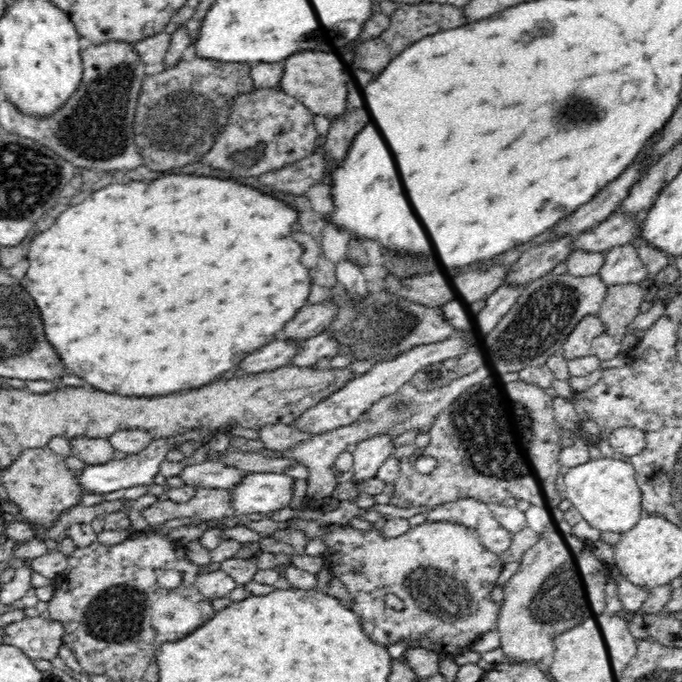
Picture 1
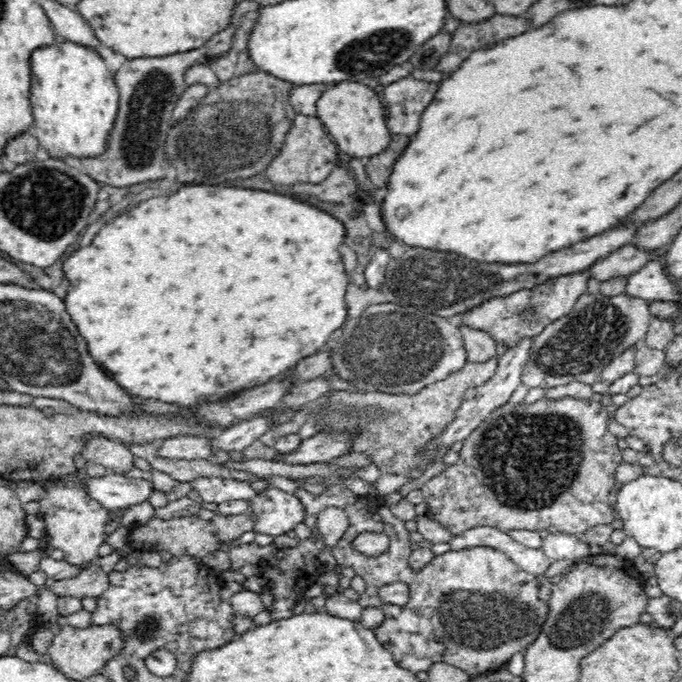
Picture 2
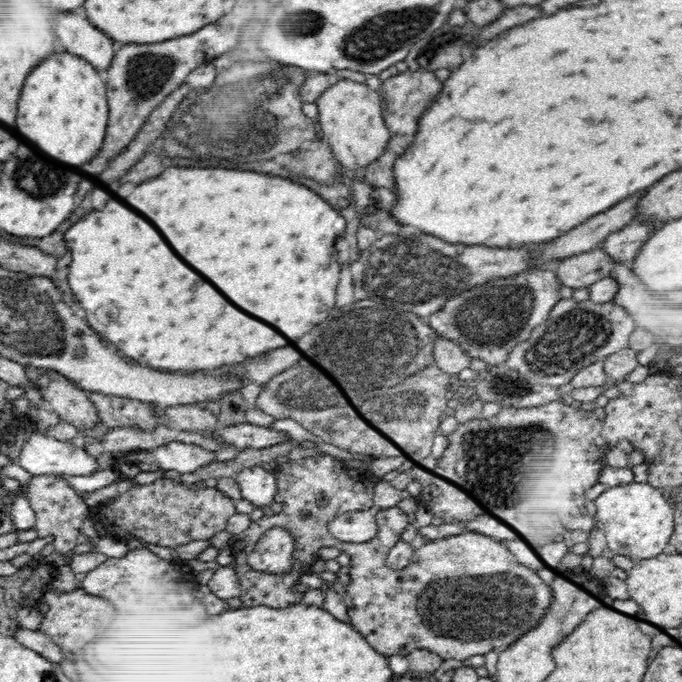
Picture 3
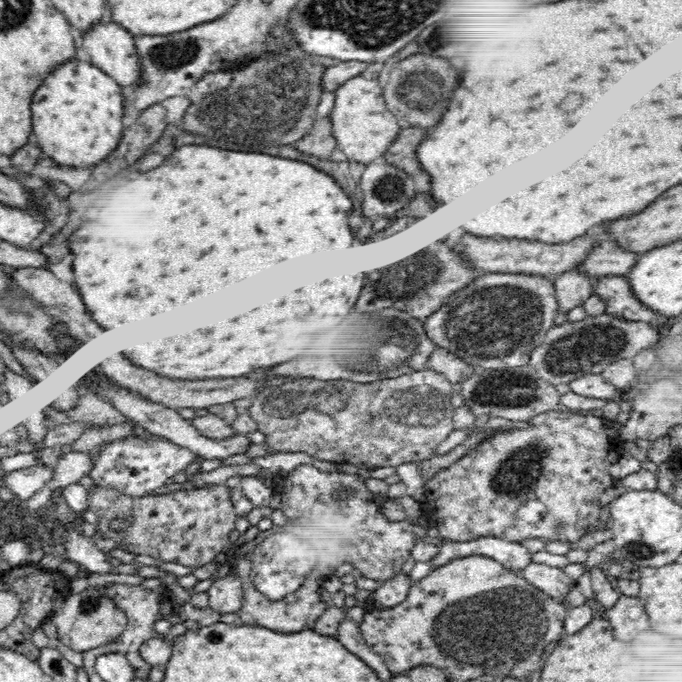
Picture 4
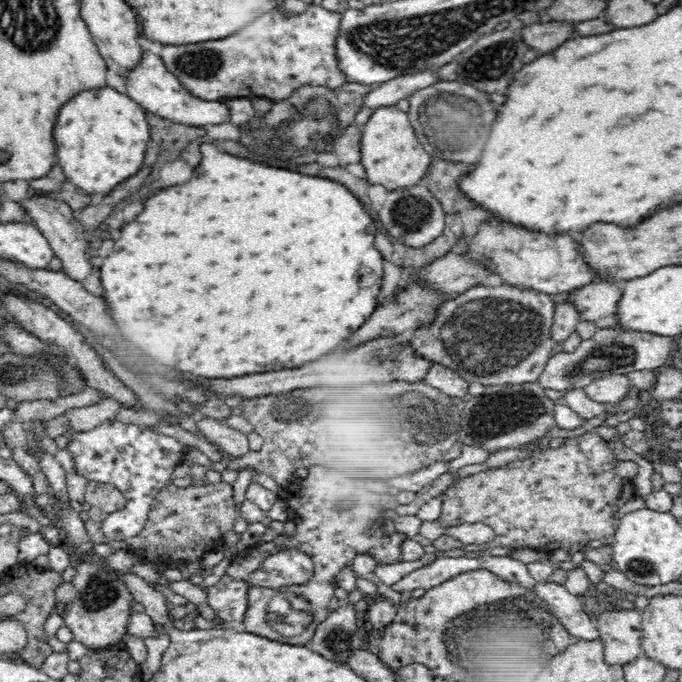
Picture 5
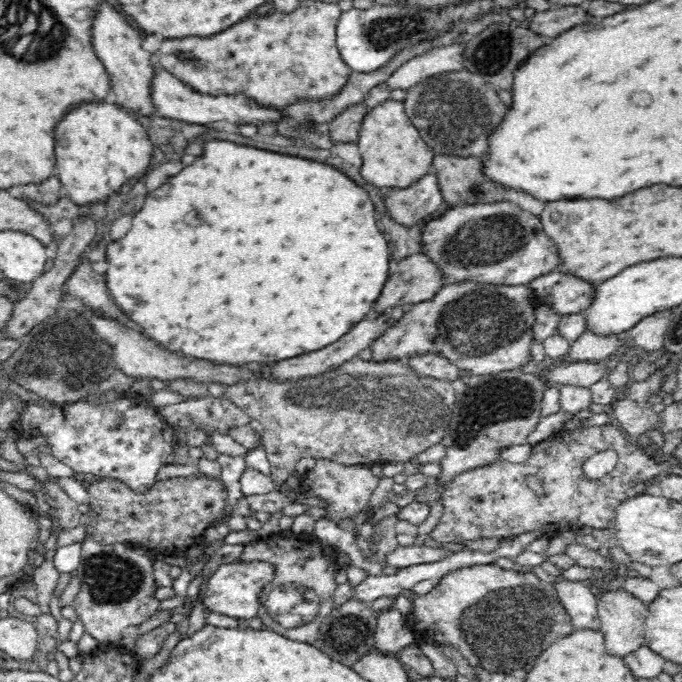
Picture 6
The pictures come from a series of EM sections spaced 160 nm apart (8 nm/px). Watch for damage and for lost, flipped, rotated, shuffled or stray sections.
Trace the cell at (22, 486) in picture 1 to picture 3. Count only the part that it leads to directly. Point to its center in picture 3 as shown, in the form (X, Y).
(60, 512)

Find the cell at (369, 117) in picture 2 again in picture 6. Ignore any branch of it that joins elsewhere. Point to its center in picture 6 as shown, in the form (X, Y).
(394, 156)

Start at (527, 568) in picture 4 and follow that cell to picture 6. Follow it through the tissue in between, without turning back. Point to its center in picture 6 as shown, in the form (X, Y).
(581, 604)

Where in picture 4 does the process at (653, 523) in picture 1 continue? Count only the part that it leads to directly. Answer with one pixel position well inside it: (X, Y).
(677, 597)

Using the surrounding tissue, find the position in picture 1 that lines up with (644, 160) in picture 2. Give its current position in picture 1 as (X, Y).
(605, 148)

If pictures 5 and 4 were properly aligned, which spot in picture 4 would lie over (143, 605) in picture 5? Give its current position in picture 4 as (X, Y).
(147, 605)

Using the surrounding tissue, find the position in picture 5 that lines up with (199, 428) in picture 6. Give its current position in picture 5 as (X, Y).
(203, 436)

